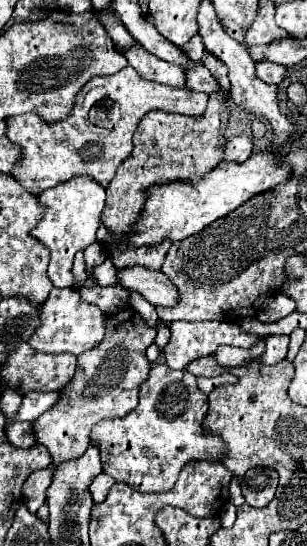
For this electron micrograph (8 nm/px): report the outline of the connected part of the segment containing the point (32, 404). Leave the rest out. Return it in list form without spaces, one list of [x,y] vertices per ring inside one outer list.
[[[34,391],[26,393],[24,401],[20,405],[20,411],[16,415],[16,421],[34,421],[38,419],[48,407],[56,405],[56,399],[60,399],[60,391]]]

